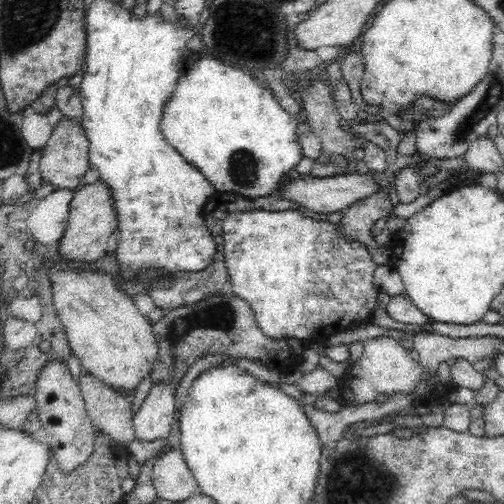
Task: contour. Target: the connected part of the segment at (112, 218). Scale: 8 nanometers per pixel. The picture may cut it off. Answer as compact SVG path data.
M100 183L80 187L74 190L74 198L69 204L67 225L60 239L58 252L64 262L94 262L101 259L106 252L106 242L115 231L117 220L113 209L110 187Z

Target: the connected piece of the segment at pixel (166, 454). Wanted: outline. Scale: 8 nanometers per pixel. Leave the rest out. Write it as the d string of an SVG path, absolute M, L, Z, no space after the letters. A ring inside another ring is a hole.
M165 448L156 455L151 479L157 496L168 502L180 502L199 493L181 449Z

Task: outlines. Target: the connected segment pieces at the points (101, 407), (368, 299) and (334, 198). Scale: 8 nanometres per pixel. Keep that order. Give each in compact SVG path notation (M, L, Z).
M84 372L78 383L87 415L94 428L106 433L118 444L130 446L135 439L134 414L131 411L131 396L134 390L120 394Z
M248 210L229 214L224 219L222 230L230 291L248 303L266 337L285 341L298 338L320 343L334 333L343 333L370 321L379 293L373 279L376 263L365 246L339 236L337 224L310 218L297 210Z
M358 171L352 174L342 174L342 176L328 176L328 178L316 178L308 174L305 179L294 179L294 181L287 182L284 186L284 190L279 187L274 197L298 203L308 210L322 214L343 211L350 204L365 200L379 192L379 185L372 177L372 173L360 174Z

